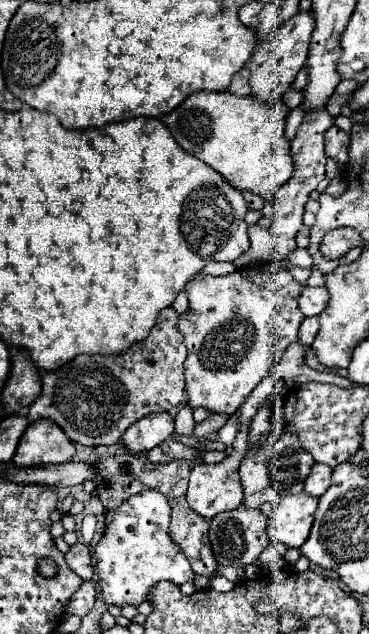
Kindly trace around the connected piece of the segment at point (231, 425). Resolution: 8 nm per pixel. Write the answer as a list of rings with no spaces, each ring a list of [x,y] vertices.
[[[233,414],[233,416],[229,418],[229,422],[217,432],[219,442],[223,442],[225,446],[231,446],[233,440],[235,440],[235,434],[237,434],[237,426],[239,426],[239,422],[237,422],[237,416]]]

